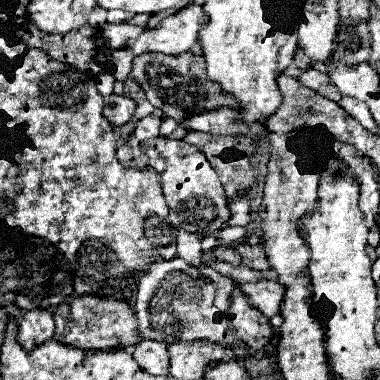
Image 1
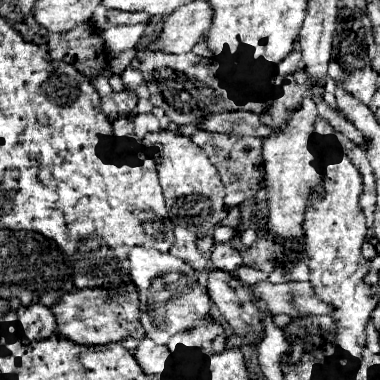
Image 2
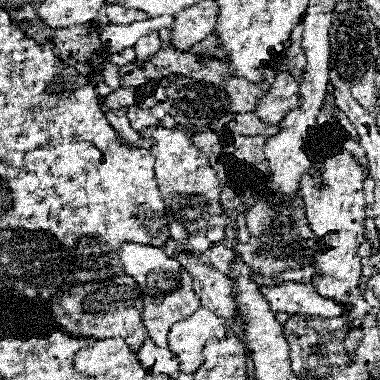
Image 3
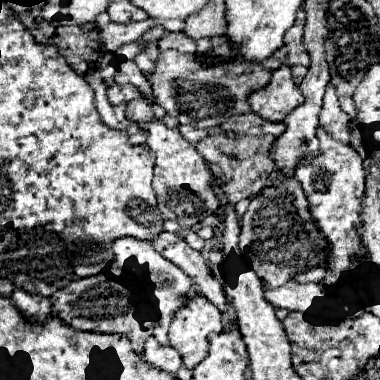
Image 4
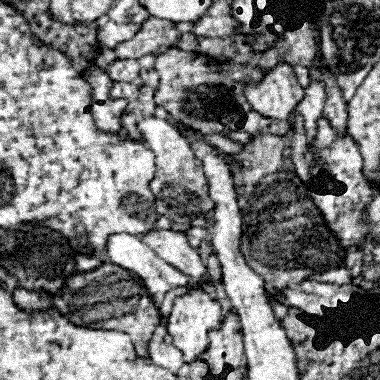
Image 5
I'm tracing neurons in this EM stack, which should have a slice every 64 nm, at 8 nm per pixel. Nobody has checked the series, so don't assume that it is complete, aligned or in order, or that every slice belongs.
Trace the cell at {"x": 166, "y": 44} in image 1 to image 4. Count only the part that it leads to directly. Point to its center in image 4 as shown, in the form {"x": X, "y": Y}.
{"x": 211, "y": 21}

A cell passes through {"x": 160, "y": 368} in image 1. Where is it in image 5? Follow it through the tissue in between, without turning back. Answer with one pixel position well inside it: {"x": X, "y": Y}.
{"x": 167, "y": 356}

